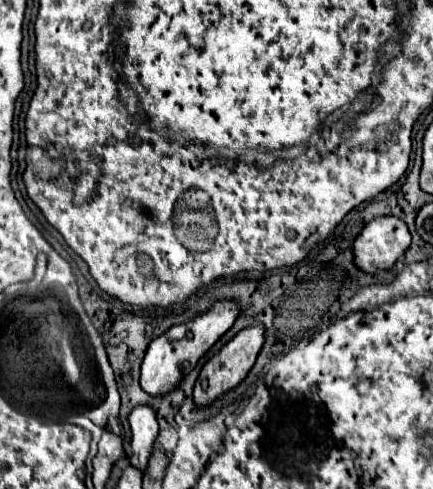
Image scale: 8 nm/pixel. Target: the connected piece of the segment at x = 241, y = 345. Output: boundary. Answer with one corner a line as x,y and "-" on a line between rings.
262,324
248,326
248,328
240,330
228,344
224,344
224,346
218,350
216,356
212,356
212,358
204,364
204,368
202,368
202,372
200,372
198,380
196,380
196,386
194,386
194,392
196,392
196,394
194,394
194,400
196,400
198,406
210,404
212,400
216,400
216,398
222,396
224,392
232,390
234,386
238,386
238,384
246,378
246,374
250,372
250,368
254,366
254,362
256,362
256,358
258,358
258,352
260,352
262,346
264,346
264,334
266,334
266,328
264,328

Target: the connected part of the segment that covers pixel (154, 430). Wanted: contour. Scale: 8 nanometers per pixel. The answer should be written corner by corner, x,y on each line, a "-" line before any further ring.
138,404
130,416
128,416
130,428
132,428
132,454
130,454
130,464
144,470
150,450
152,450
152,442
158,436
158,422
156,422
156,414
150,406
146,404

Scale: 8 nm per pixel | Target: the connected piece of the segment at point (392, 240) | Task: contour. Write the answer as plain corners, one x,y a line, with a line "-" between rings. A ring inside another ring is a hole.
376,216
354,240
354,260
364,272
390,268
410,246
408,224
398,216

